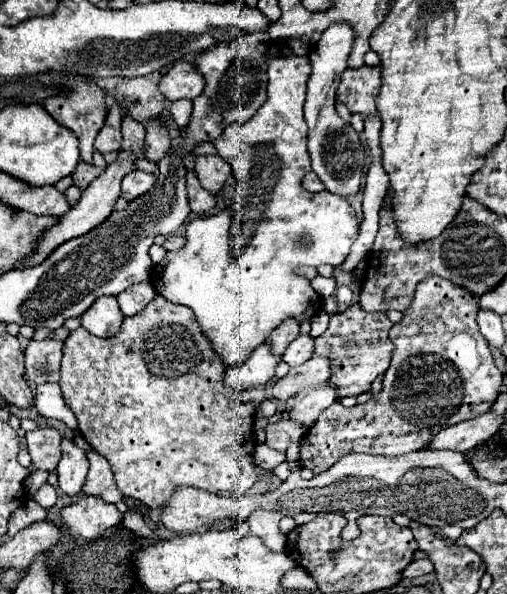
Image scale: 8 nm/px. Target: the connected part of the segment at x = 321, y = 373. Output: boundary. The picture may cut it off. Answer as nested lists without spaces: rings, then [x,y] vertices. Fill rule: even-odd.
[[[312,356],[306,364],[298,368],[290,368],[290,372],[276,380],[272,386],[272,398],[276,400],[288,400],[310,386],[320,386],[330,378],[330,364],[322,360],[322,356]]]

